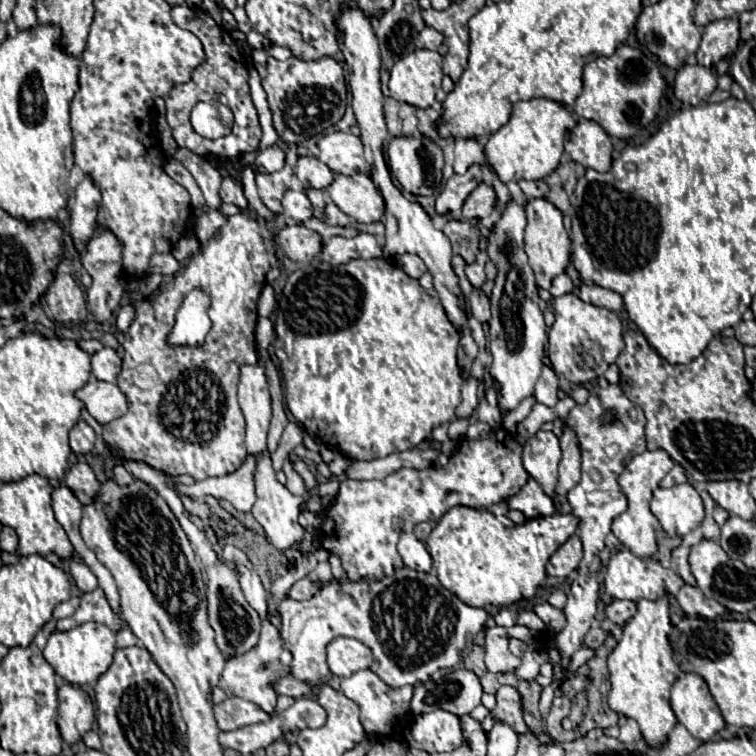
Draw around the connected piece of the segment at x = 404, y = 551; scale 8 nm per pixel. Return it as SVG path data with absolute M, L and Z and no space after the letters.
M402 534L398 542L398 552L404 560L404 564L418 572L430 572L432 570L432 556L428 554L426 546L414 536L414 534Z

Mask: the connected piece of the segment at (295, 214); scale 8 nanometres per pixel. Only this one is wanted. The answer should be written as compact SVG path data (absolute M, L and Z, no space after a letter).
M286 190L282 206L284 206L282 214L286 218L292 218L294 222L306 222L312 218L312 204L302 190Z

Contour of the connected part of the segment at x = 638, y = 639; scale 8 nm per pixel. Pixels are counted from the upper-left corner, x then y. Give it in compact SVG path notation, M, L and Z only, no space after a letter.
M662 594L658 600L638 600L636 614L626 622L618 646L608 654L610 694L608 704L618 714L634 718L648 744L666 742L670 730L676 724L676 716L670 708L670 688L680 670L672 658L670 648L670 604Z

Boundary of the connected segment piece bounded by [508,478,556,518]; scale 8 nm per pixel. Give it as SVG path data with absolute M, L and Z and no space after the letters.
M530 478L528 484L518 494L508 498L508 506L512 510L520 510L526 518L550 516L550 514L556 512L554 500L544 494L542 486L534 478Z

